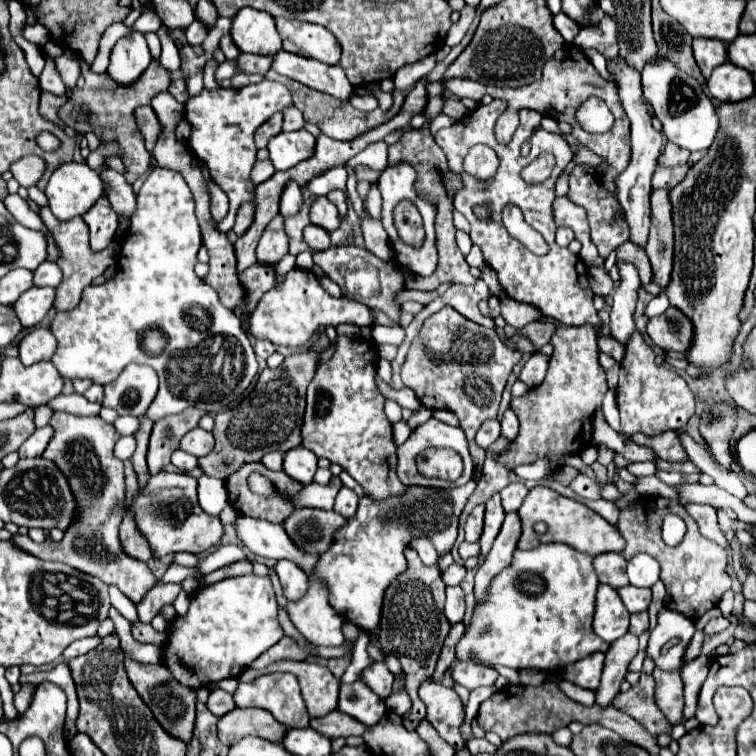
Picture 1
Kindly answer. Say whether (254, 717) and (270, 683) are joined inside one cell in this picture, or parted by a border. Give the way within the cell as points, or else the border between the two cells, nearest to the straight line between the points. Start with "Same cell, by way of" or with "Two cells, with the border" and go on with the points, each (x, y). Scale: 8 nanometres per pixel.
Two cells, with the border (236, 707), (255, 707), (268, 710), (277, 722), (280, 722), (288, 729)

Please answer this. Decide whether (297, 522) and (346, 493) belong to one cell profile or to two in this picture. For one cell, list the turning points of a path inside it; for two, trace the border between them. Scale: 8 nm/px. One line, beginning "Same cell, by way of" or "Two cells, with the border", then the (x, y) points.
Two cells, with the border (333, 509), (335, 512), (337, 512), (337, 514), (340, 514), (341, 516), (343, 516), (343, 518), (346, 519)

